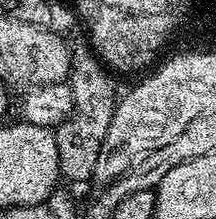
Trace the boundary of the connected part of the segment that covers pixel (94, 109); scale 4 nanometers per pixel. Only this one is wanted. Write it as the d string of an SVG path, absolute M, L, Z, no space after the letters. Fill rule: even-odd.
M85 45L74 46L70 55L70 73L68 85L74 97L75 115L86 118L81 122L77 116L59 124L54 130L56 140L59 175L66 181L87 182L93 177L96 158L100 152L101 141L104 140L106 127L102 122L93 122L90 118L109 119L114 112L116 95L110 87L111 75L104 69L102 62Z

